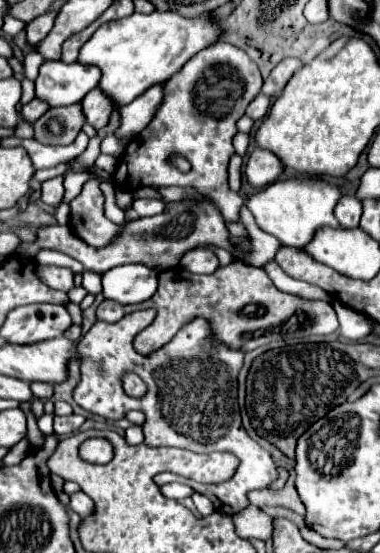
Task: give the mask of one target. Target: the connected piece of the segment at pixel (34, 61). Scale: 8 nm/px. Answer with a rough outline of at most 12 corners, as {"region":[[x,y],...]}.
{"region":[[37,51],[25,54],[24,76],[35,81],[44,58]]}

